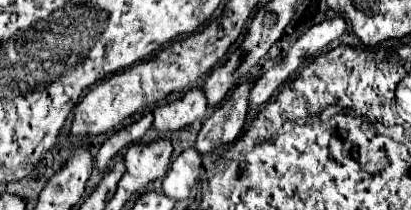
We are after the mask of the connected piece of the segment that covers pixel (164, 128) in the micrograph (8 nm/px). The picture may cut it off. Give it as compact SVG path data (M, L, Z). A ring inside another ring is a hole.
M201 89L187 91L181 99L161 105L153 111L153 129L161 135L167 137L175 131L181 131L195 123L197 119L207 115L207 99Z

